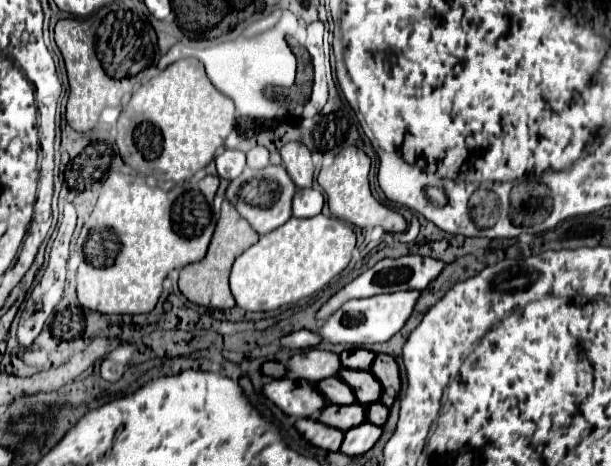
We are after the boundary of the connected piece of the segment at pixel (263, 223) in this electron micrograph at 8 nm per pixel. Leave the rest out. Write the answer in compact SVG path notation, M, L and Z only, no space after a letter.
M268 165L260 171L244 169L244 173L234 179L226 191L226 199L236 207L236 211L256 229L256 233L264 235L284 225L292 217L292 197L296 193L296 185L288 177L282 165Z

